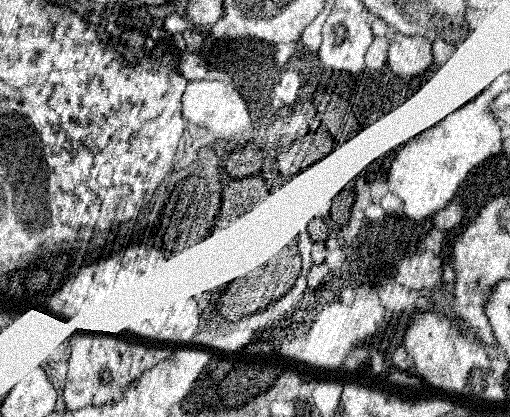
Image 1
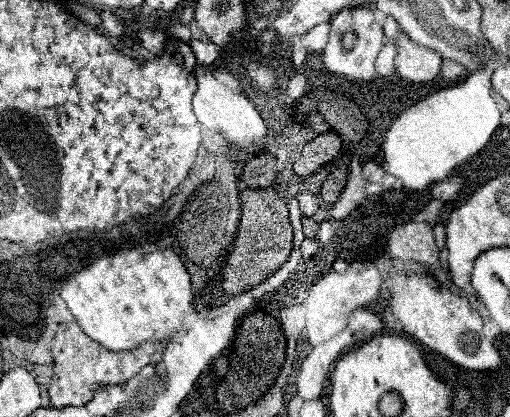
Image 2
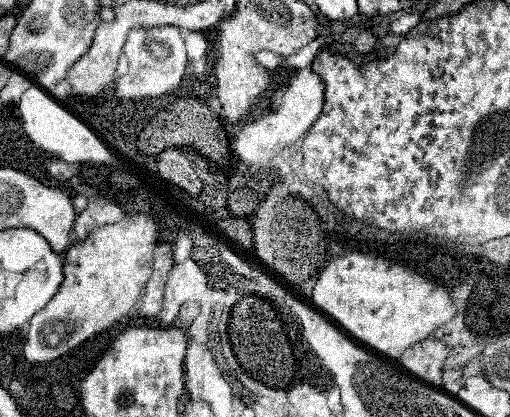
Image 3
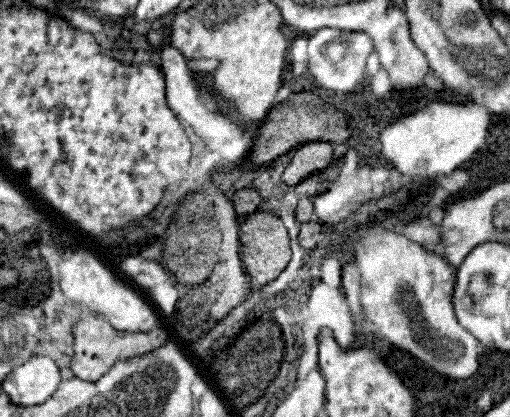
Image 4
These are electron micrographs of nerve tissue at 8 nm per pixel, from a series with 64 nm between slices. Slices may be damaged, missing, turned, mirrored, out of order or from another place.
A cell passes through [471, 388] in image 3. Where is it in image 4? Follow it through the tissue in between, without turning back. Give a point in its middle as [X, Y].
[33, 384]

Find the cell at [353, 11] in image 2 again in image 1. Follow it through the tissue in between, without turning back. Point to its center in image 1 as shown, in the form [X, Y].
[347, 37]

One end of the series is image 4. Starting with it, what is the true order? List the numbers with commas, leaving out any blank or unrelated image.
4, 3, 2, 1

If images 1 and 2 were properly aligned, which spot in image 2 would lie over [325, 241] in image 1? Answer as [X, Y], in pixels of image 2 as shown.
[316, 217]

